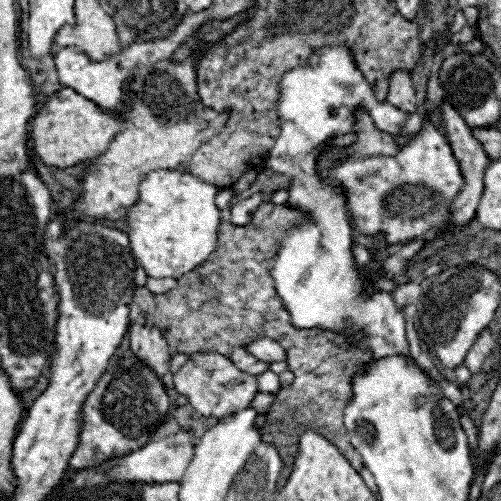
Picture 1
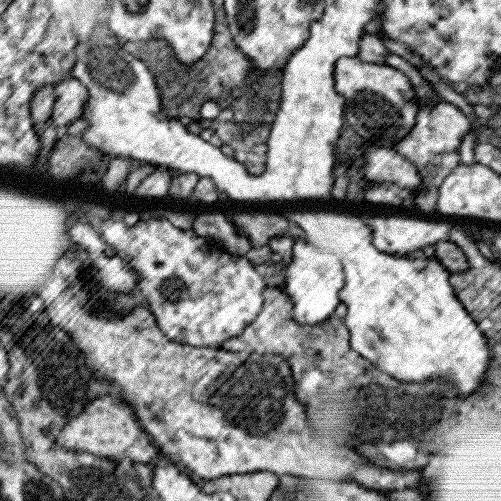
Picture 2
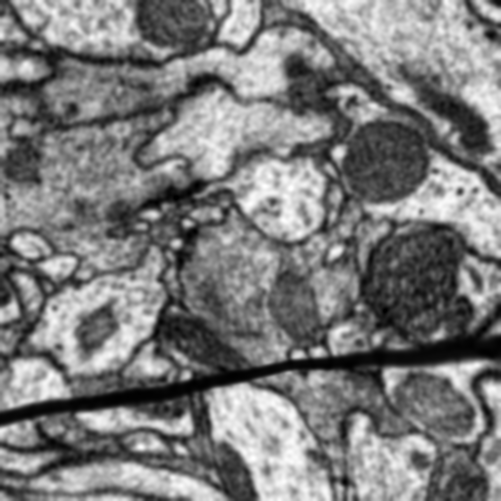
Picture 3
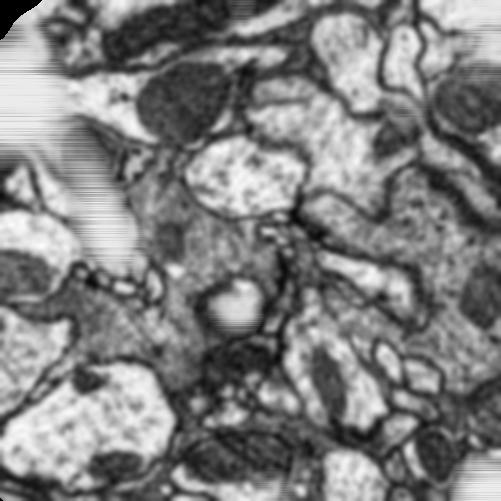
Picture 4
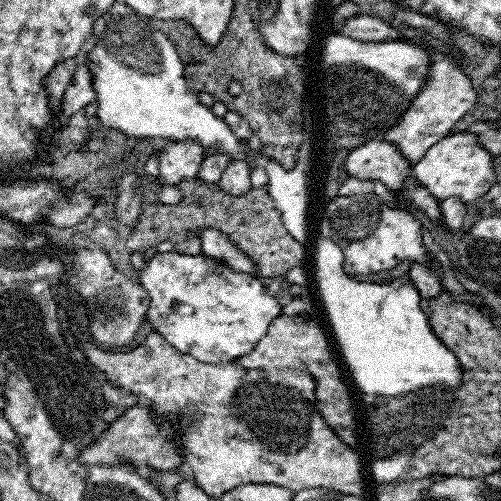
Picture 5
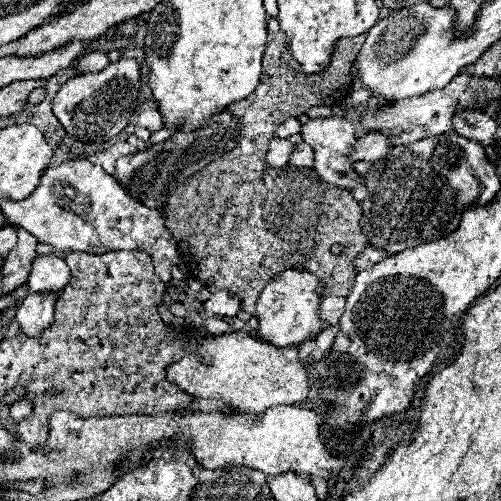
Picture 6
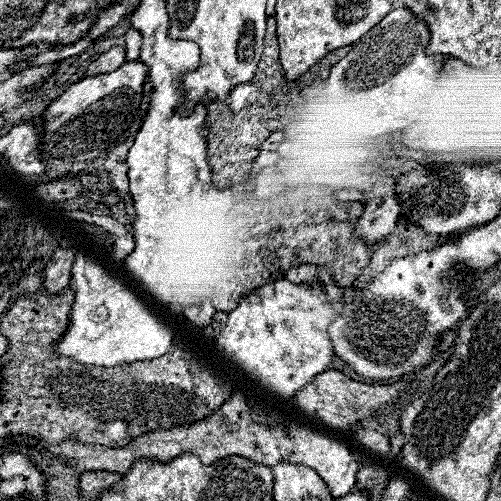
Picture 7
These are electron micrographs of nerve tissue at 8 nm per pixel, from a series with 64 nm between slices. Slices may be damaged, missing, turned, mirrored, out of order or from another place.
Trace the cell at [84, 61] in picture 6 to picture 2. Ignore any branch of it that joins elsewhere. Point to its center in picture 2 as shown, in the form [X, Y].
[370, 47]

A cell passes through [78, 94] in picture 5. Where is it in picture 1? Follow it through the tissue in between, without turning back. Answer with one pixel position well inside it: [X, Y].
[161, 498]

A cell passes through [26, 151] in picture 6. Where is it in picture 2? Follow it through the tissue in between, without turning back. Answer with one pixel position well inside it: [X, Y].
[472, 195]

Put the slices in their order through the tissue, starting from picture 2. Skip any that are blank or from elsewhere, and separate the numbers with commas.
2, 5, 7, 1, 4, 3, 6

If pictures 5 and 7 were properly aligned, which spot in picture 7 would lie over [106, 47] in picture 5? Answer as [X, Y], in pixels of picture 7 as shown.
[410, 53]

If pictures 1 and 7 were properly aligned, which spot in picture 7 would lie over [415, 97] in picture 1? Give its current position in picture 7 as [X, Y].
[47, 266]

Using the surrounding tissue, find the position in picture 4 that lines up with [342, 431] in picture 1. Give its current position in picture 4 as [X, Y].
[76, 363]

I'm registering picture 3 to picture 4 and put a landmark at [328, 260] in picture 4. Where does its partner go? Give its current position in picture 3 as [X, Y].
[150, 217]

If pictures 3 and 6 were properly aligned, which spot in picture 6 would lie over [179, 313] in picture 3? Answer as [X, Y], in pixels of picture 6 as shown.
[159, 198]

